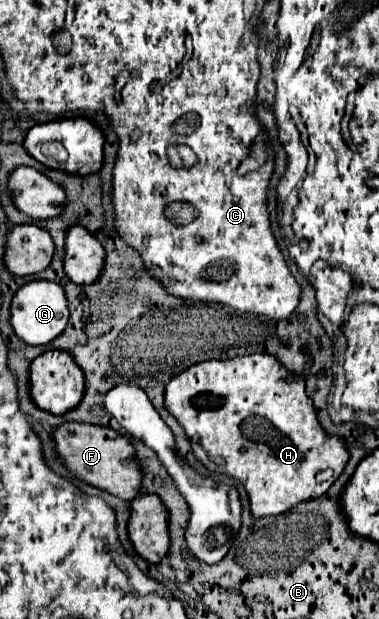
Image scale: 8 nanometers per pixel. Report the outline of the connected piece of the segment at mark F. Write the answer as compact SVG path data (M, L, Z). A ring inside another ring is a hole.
M67 422L55 428L53 442L55 442L55 452L65 464L65 468L71 474L75 474L79 480L91 486L97 486L101 490L107 490L109 494L119 496L121 500L133 500L139 494L141 470L135 458L135 450L125 436L119 438L119 432L105 426ZM119 450L121 450L121 456L119 456Z

